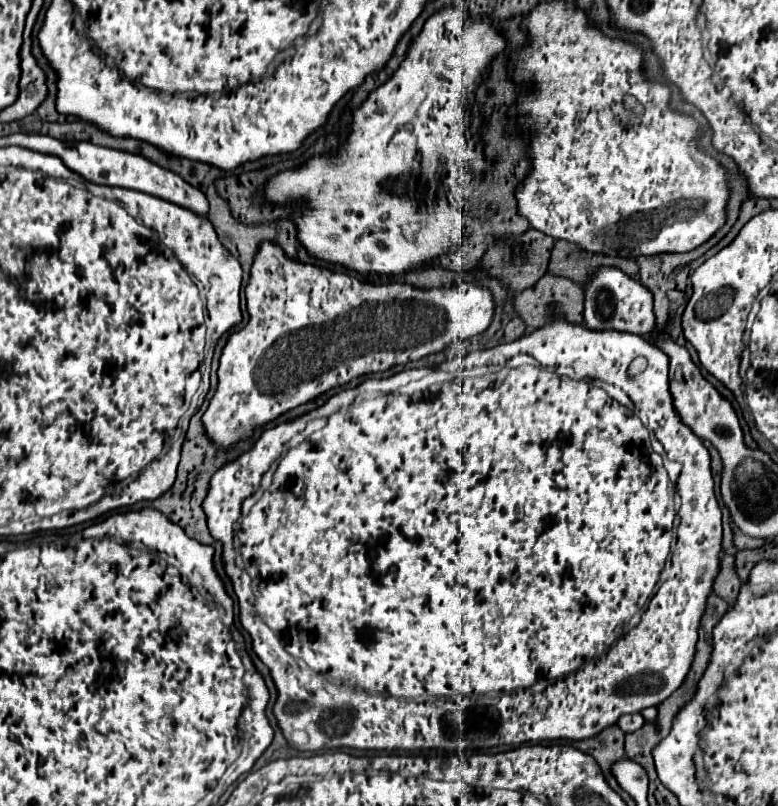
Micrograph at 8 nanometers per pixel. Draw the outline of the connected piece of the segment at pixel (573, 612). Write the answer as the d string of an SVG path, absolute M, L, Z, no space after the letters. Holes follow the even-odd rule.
M557 319L557 321L553 321L553 323L549 323L549 325L545 325L545 327L541 327L541 329L537 329L537 331L533 331L533 333L529 333L529 335L523 335L523 337L521 337L521 339L517 339L517 341L513 341L513 343L509 343L509 345L499 345L499 347L493 347L493 349L483 349L483 350L479 350L479 351L472 351L472 352L469 352L469 353L468 353L468 354L467 354L467 357L460 357L460 356L458 356L458 357L455 357L455 358L453 358L453 359L451 359L451 360L449 360L449 361L446 361L446 362L444 362L444 363L442 363L442 364L441 364L441 365L439 365L439 366L437 366L437 367L424 367L424 368L419 368L419 369L409 369L409 370L404 370L404 371L402 371L402 372L399 372L399 375L393 375L393 377L389 377L389 379L369 379L369 381L365 381L365 383L363 383L363 385L359 385L359 387L355 387L355 389L344 389L344 390L342 390L342 391L341 391L341 393L338 393L338 394L336 394L336 395L334 395L334 396L332 396L332 397L331 397L331 398L330 398L330 399L329 399L329 400L328 400L328 401L327 401L327 402L326 402L326 403L325 403L325 404L324 404L324 405L322 405L322 406L321 406L321 409L315 409L315 410L313 410L313 411L311 411L311 412L309 412L309 413L307 413L307 415L309 415L309 417L307 417L307 415L303 415L303 417L299 417L299 419L295 419L295 421L293 421L293 423L291 423L291 421L289 421L289 423L281 423L281 425L277 425L277 427L269 427L269 429L265 429L265 431L263 431L263 433L261 433L261 437L259 437L259 441L257 441L257 443L255 443L255 445L253 445L253 449L251 449L251 451L247 451L247 453L243 453L243 455L241 455L241 457L239 457L239 459L235 459L235 461L233 461L233 463L227 463L227 465L225 465L225 467L221 467L221 469L219 469L219 471L217 471L217 473L215 473L215 475L213 475L213 479L211 479L211 489L209 489L209 493L207 493L207 497L205 497L205 503L203 503L203 509L205 509L205 513L209 513L209 515L207 515L207 519L209 519L209 531L211 531L211 535L213 535L213 537L215 537L215 539L219 539L219 541L221 541L221 543L223 543L223 553L222 553L222 558L223 558L223 562L224 562L224 569L225 569L225 571L226 571L226 573L227 573L227 575L228 575L228 576L229 576L229 577L231 577L231 581L233 581L233 589L235 589L235 595L237 595L237 597L239 597L239 609L241 609L241 625L243 625L243 627L245 627L245 629L247 629L247 633L249 633L249 635L251 635L251 639L253 639L253 649L255 649L255 653L257 653L257 655L259 655L259 659L261 659L261 661L263 661L263 663L265 663L265 665L267 665L267 667L269 667L269 671L271 671L271 677L273 677L273 681L275 681L275 683L277 683L277 685L275 685L275 687L277 687L277 691L279 691L279 697L277 697L277 703L275 703L275 709L273 709L273 711L275 711L275 717L277 717L277 723L279 723L279 727L281 727L281 729L283 729L283 735L285 735L285 739L287 739L287 741L289 741L289 745L291 745L291 747L293 747L293 749L297 749L297 751L325 751L325 749L339 749L339 747L351 747L351 749L363 749L363 751L381 751L381 749L405 749L405 751L415 751L415 749L419 749L419 751L421 751L421 749L437 749L437 751L475 751L475 749L487 749L487 747L495 747L495 745L513 745L513 747L517 747L517 745L525 745L525 743L539 743L539 739L547 739L547 741L557 741L557 739L559 739L559 737L561 737L561 739L569 739L569 741L579 741L579 739L587 739L587 737L593 737L593 735L597 735L597 733L601 733L601 731L603 731L603 729L605 729L605 727L609 727L609 725L615 725L615 723L617 723L617 719L619 719L619 717L621 717L621 715L625 715L625 713L639 713L639 711L641 711L641 709L645 709L645 707L655 707L655 705L657 705L657 703L661 703L661 701L663 701L663 699L667 699L667 697L669 697L669 695L671 695L671 693L673 693L673 691L675 691L675 689L679 689L679 685L681 685L681 683L683 683L683 679L685 679L685 675L687 675L687 671L689 671L689 667L691 667L691 661L693 661L693 653L695 653L695 643L697 643L697 627L699 627L699 619L701 619L701 615L703 615L703 609L705 609L705 599L707 599L707 595L709 595L709 593L711 593L711 581L713 581L713 577L715 577L715 575L717 575L717 571L719 571L719 551L721 551L721 533L723 533L723 529L721 529L721 509L719 509L719 503L717 503L717 497L715 497L715 489L713 489L713 475L711 475L711 465L709 465L709 451L707 451L707 449L705 449L705 445L703 445L703 443L701 443L701 439L699 439L699 437L697 437L697 435L695 435L695 433L693 433L693 431L689 431L689 427L685 427L685 425L683 425L683 423L681 423L681 419L679 419L679 415L675 415L675 409L673 409L673 407L671 407L671 401L673 401L673 399L671 399L671 393L669 393L669 379L667 379L667 371L669 371L669 357L667 357L667 355L665 355L665 353L663 353L663 351L661 351L661 349L657 349L657 347L651 347L651 345L649 345L649 343L647 343L647 341L645 341L645 339L643 339L643 337L639 337L639 335L631 335L631 333L615 333L615 331L613 331L613 333L611 333L611 331L591 331L591 329L587 329L587 327L585 327L585 325L571 325L571 323L567 323L567 321L563 321L563 319ZM639 355L643 355L643 357L647 357L647 361L649 361L649 367L647 367L647 369L645 369L645 371L643 371L643 373L641 373L641 375L637 375L637 377L635 377L635 379L627 379L627 367L629 367L629 363L631 363L631 361L633 361L633 359L635 359L635 357L639 357ZM600 379L601 379L601 381L602 381L602 382L603 382L603 383L604 383L604 388L607 388L607 386L608 386L608 388L609 388L609 387L610 387L610 386L611 386L611 385L612 385L612 392L608 392L608 394L609 394L609 395L607 395L607 393L605 393L605 391L603 391L603 389L601 389L601 387L595 387L595 385L593 385L593 383L592 383L592 382L593 382L593 381L594 381L594 380L600 380ZM667 473L677 473L677 476L678 476L678 477L677 477L677 479L676 479L676 480L675 480L675 481L674 481L674 482L673 482L673 483L674 483L674 484L677 484L677 485L676 485L676 489L677 489L677 491L679 491L679 495L681 495L681 507L679 507L679 527L677 527L677 545L675 545L675 551L673 551L673 555L671 555L671 563L673 563L673 565L671 565L671 567L673 567L673 573L671 573L671 577L669 577L669 579L667 579L667 581L665 581L665 583L663 583L663 585L661 585L661 587L659 587L659 589L657 589L657 593L655 593L655 595L653 595L653 597L651 597L651 593L653 593L653 587L655 587L655 583L657 583L657 577L659 577L659 573L661 573L661 569L663 569L663 565L665 565L665 559L667 559L667 555L669 555L669 549L671 549L671 539L673 539L673 519L675 519L675 507L673 507L673 483L671 483L671 481L669 481L669 477L667 477ZM241 516L242 516L242 518L243 518L243 517L245 517L245 516L247 516L247 517L245 517L245 519L243 519L243 521L241 521L241 531L239 531L239 541L241 541L241 549L239 549L239 551L241 551L241 555L243 555L243 563L245 563L245 569L247 569L247 573L249 573L249 575L251 575L251 577L249 577L249 575L247 575L247 573L245 573L245 571L243 571L243 569L241 569L241 567L237 567L237 565L235 565L235 557L236 557L236 556L237 556L237 552L236 552L236 551L235 551L235 549L234 549L234 545L233 545L233 542L234 542L234 539L235 539L235 523L237 523L237 519L239 519L239 517L241 517ZM649 597L651 597L651 603L649 603L649 607L647 607L647 609L645 609L645 613L643 613L643 617L641 617L641 623L639 623L639 625L637 625L637 627L635 627L635 629L631 629L631 631L627 631L627 633L623 633L623 627L625 627L625 623L629 623L629 621L631 621L631 617L633 617L633 615L635 615L635 613L639 613L639 611L641 611L641 609L643 609L643 607L645 607L645 603L647 603L647 601L649 601ZM541 667L545 667L545 677L521 677L521 675L531 675L531 673L533 673L533 671L535 671L535 669L541 669ZM535 683L543 683L543 685L545 685L545 687L543 687L543 689L541 689L541 691L535 691L535 689L533 689L533 687L535 687Z

